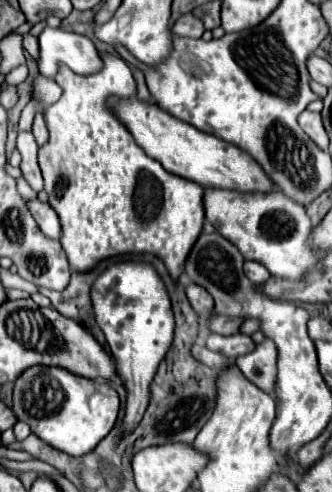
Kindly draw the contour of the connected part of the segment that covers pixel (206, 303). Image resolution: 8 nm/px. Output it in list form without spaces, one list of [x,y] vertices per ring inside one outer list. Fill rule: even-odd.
[[[188,284],[186,286],[186,296],[188,296],[192,308],[200,316],[208,316],[212,312],[212,298],[204,292],[204,288],[196,288],[196,284]]]

